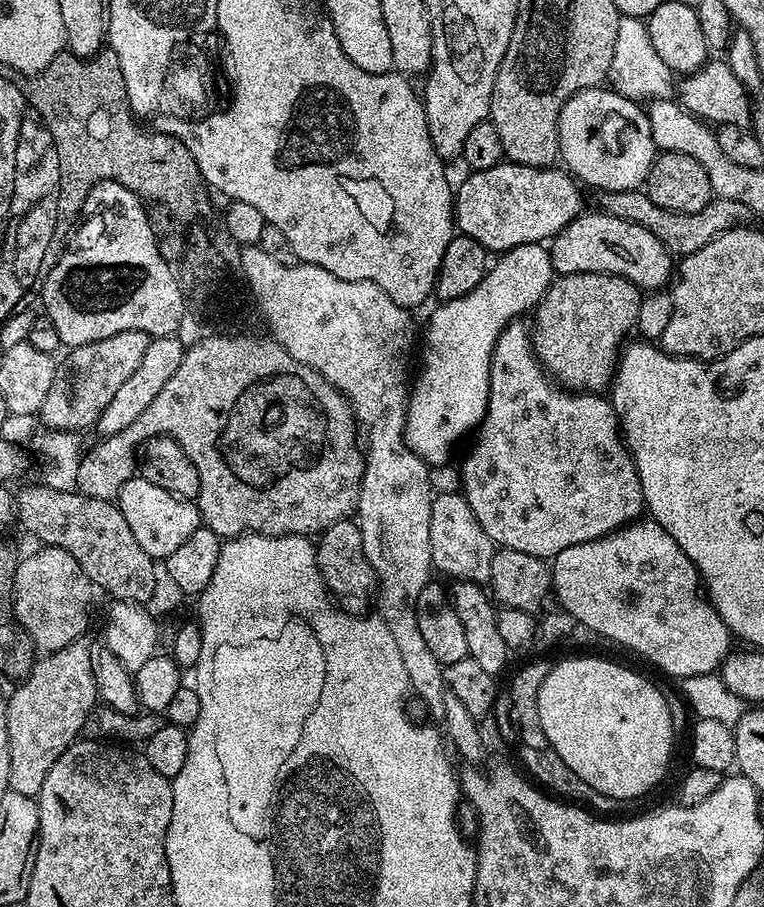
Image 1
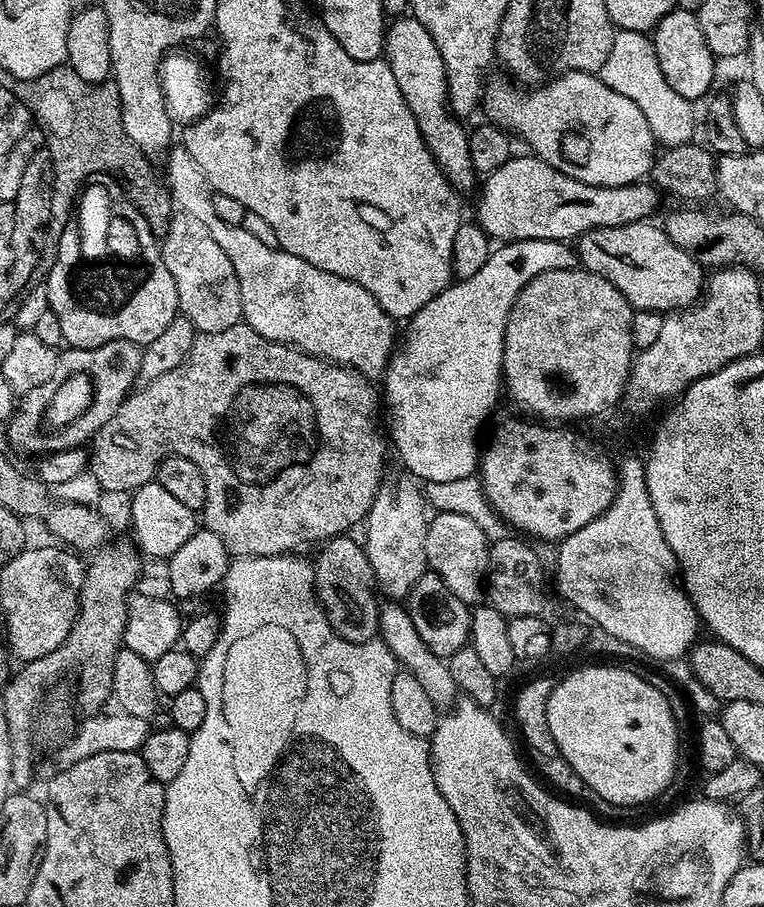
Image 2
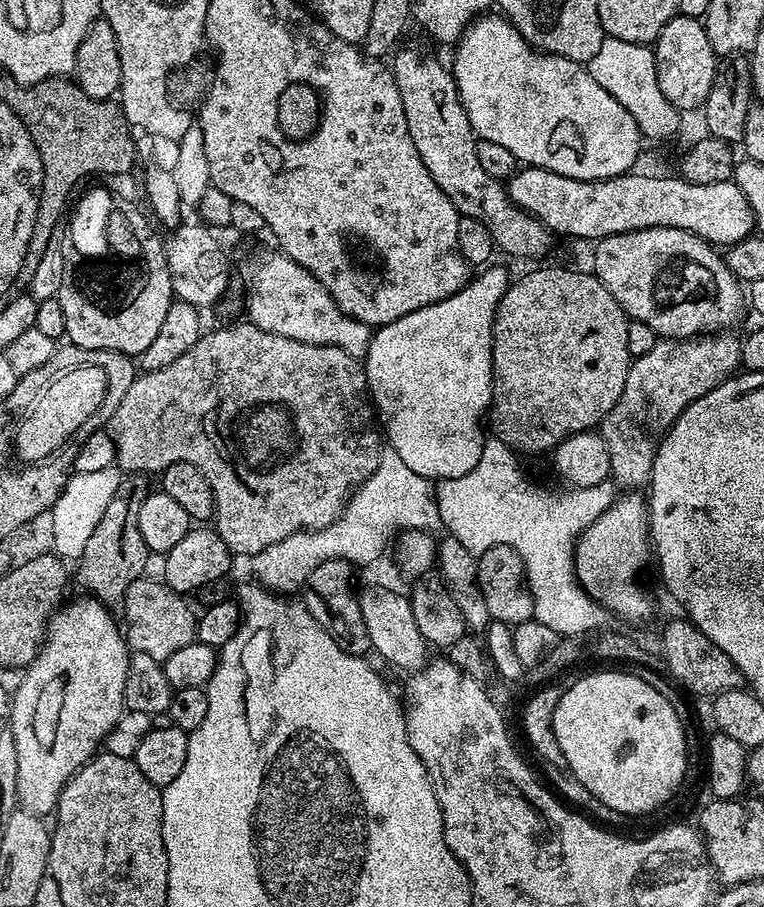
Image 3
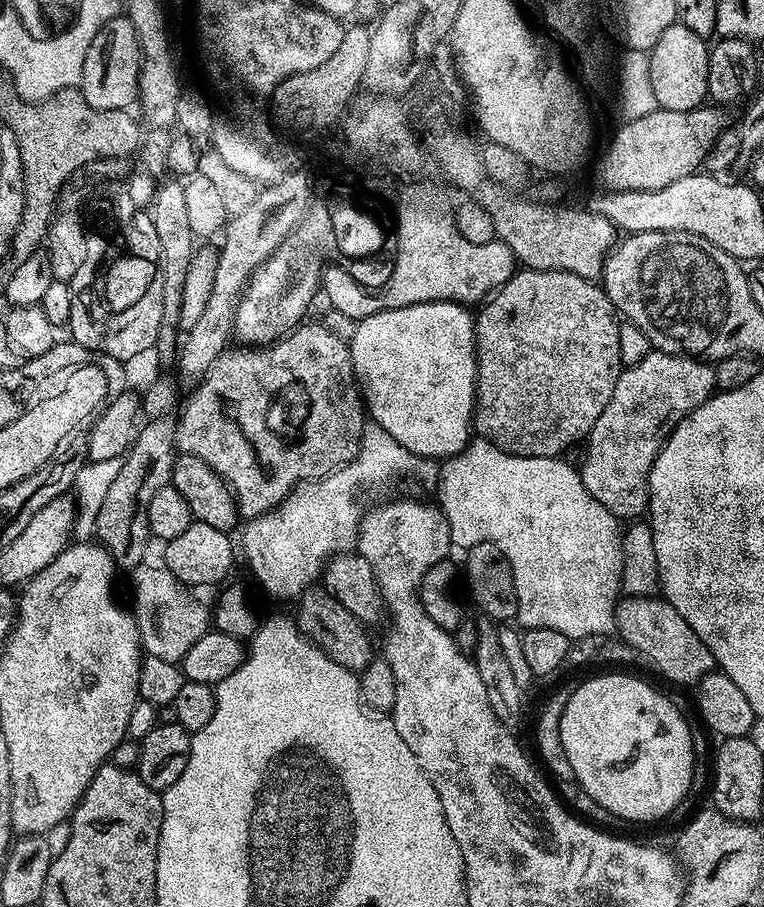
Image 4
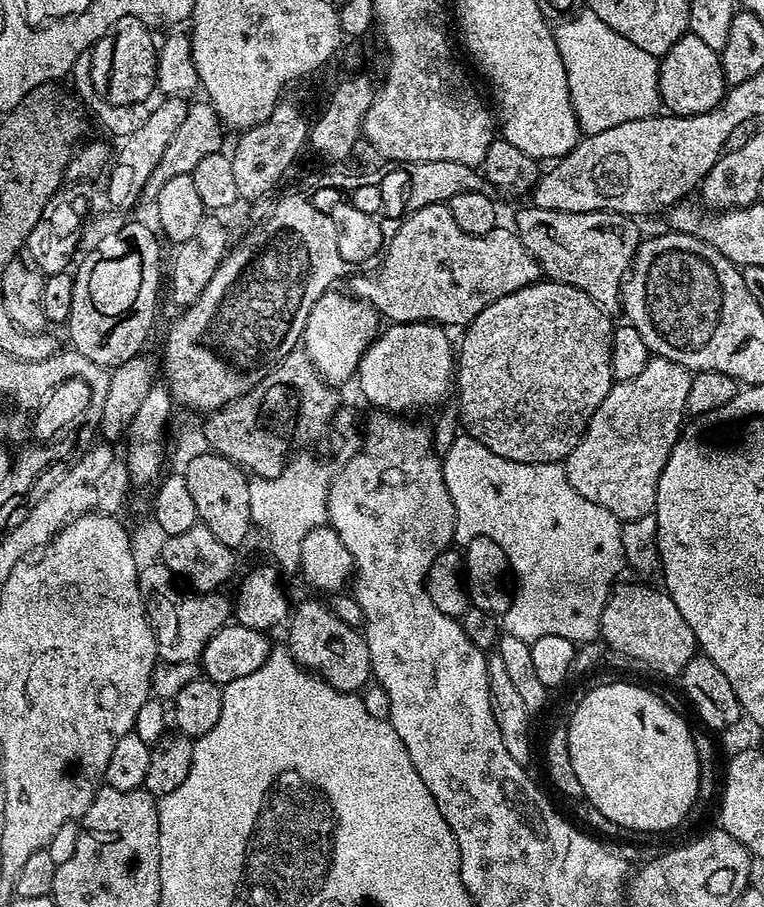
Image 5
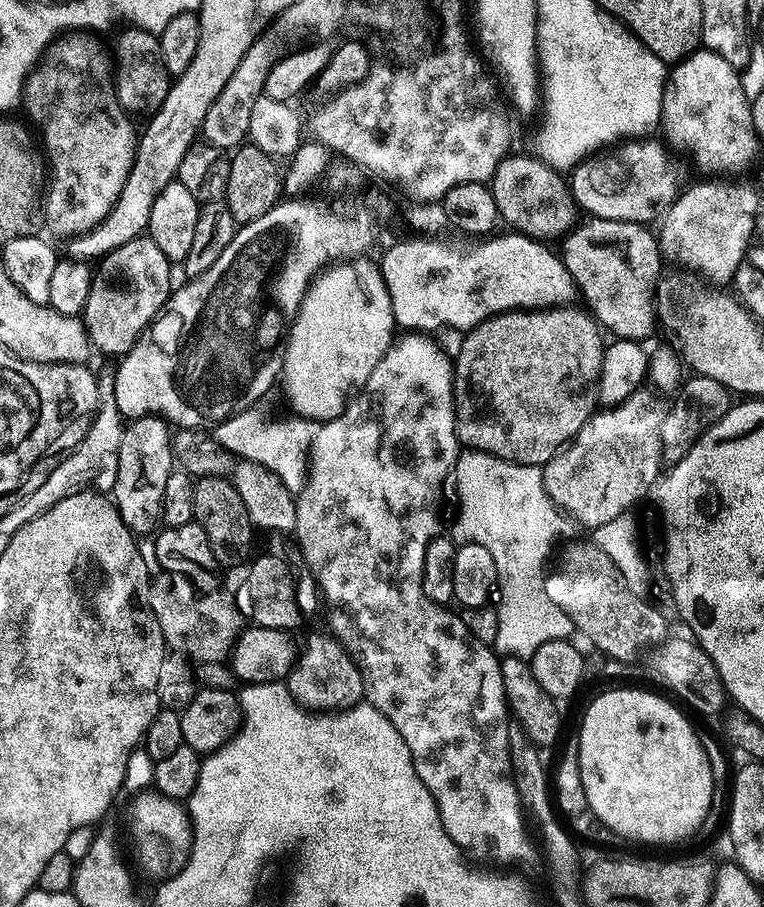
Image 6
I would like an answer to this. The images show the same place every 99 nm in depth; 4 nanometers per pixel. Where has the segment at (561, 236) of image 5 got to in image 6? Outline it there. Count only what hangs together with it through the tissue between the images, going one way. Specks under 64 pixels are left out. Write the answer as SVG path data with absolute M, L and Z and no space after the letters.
M595 218L585 219L577 223L563 237L564 249L559 249L558 255L568 271L575 291L584 295L583 303L587 311L591 312L596 318L596 323L601 329L608 328L613 333L613 337L621 340L645 339L644 335L648 332L648 316L653 315L654 308L650 303L650 286L655 285L661 275L660 260L662 253L655 235L648 233L649 229L643 224L634 222L622 222L621 220L597 220Z

